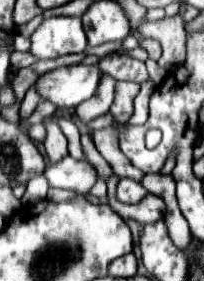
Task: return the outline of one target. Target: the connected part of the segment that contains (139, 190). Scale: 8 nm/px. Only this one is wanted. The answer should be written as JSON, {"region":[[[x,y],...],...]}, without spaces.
{"region":[[[121,179],[117,185],[117,199],[121,203],[139,203],[147,195],[147,189],[135,183],[133,179]]]}

